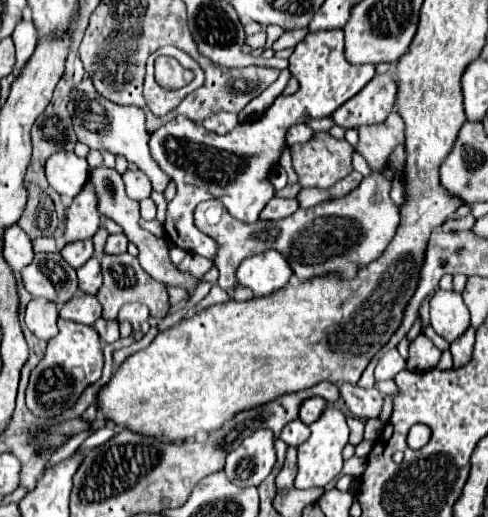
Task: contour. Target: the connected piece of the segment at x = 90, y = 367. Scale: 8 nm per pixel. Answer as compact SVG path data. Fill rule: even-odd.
M58 320L58 334L48 340L48 348L40 364L30 374L26 388L26 406L40 418L58 418L62 410L74 406L86 386L96 382L102 374L102 342L94 326L78 324L72 320Z

